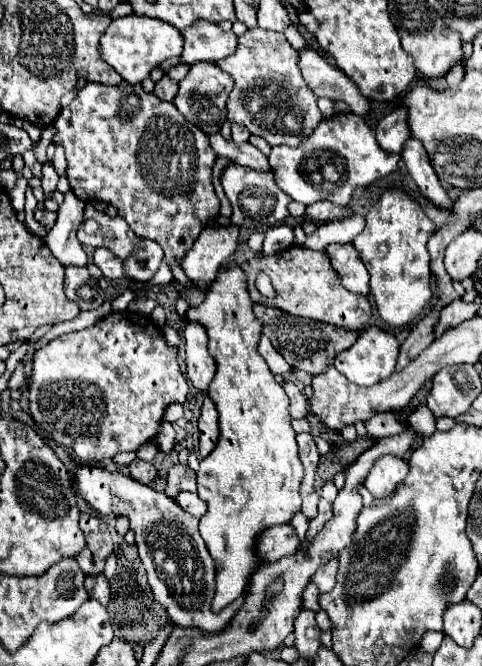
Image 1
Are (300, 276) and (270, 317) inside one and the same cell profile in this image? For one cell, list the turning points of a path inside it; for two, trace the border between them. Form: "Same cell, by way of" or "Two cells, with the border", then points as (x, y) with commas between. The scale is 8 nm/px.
Two cells, with the border (253, 303), (261, 302), (266, 304), (266, 306), (280, 309), (294, 316), (317, 320), (337, 326), (339, 329), (347, 329), (348, 332), (358, 333)

